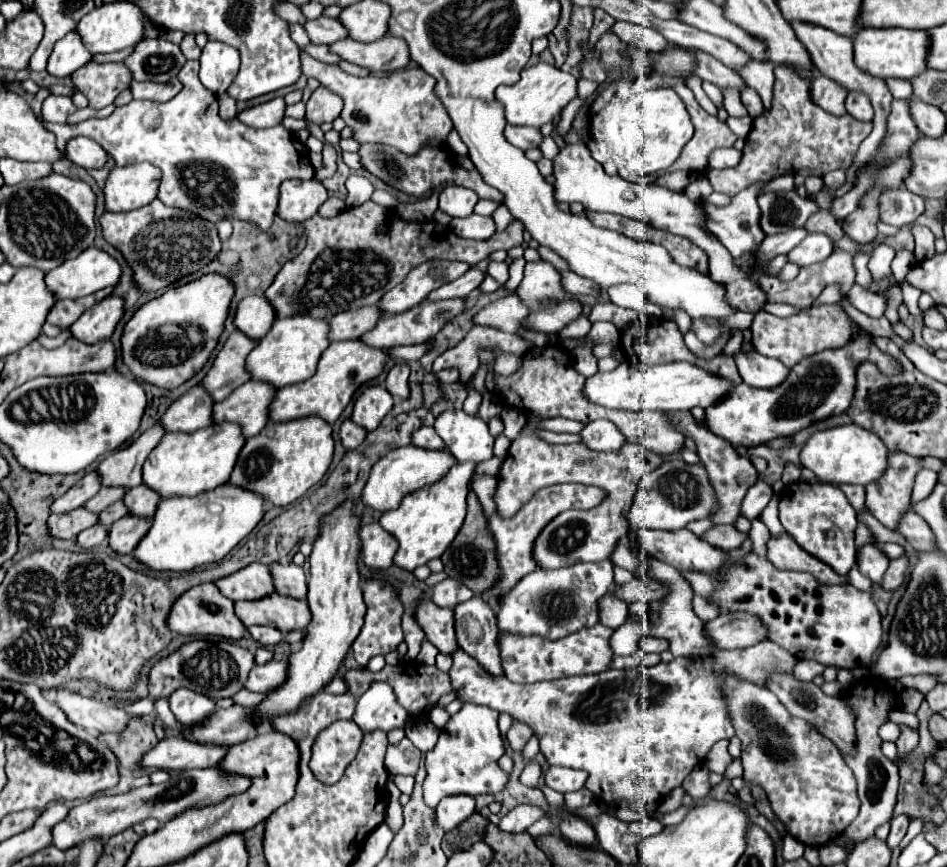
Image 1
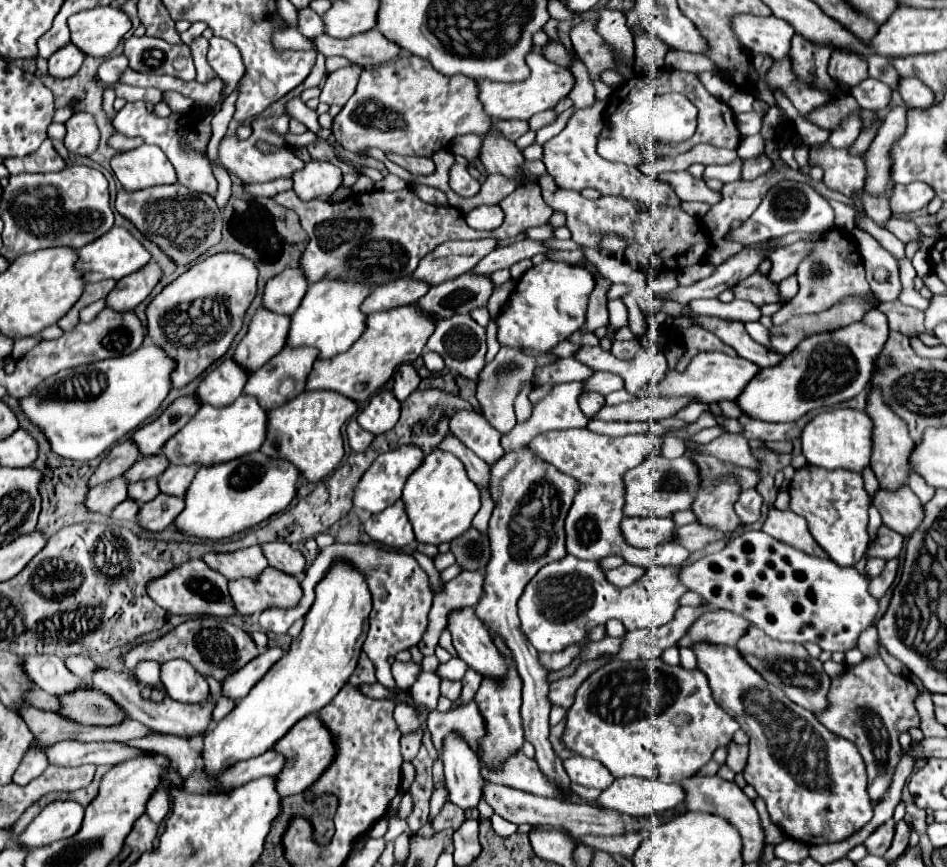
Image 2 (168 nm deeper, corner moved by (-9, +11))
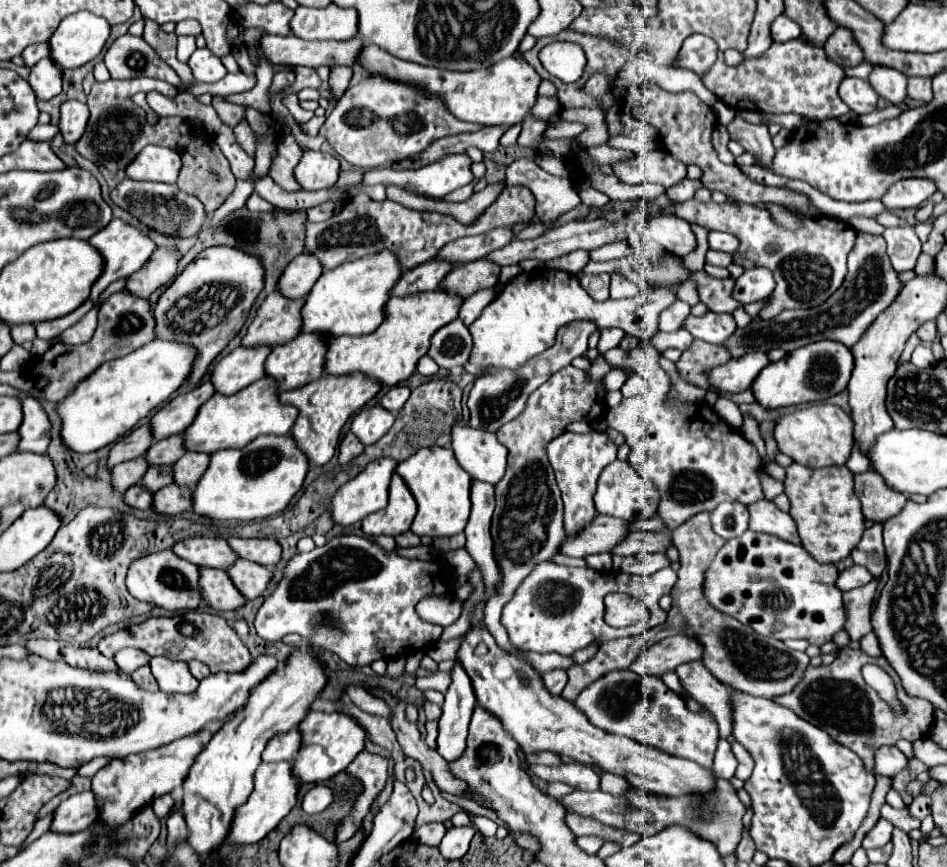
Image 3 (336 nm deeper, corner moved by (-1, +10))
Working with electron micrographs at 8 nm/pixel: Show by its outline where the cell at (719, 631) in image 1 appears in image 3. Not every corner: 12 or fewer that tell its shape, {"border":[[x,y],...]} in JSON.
{"border":[[691,636],[647,648],[631,666],[639,676],[663,676],[701,660]]}

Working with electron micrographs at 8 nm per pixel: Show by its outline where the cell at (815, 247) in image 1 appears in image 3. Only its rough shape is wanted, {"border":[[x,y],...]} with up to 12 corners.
{"border":[[767,268],[745,270],[735,280],[739,304],[765,300],[775,288]]}

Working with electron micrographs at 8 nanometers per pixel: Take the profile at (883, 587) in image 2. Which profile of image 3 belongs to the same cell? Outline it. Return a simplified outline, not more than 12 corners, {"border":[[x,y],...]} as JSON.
{"border":[[877,580],[843,592],[851,642],[869,634]]}

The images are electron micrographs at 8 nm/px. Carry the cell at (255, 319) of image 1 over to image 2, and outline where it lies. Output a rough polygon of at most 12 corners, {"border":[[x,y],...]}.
{"border":[[301,269],[265,283],[263,307],[293,315],[307,291]]}

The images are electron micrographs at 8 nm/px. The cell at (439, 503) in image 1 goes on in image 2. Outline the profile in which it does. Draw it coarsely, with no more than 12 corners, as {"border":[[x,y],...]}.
{"border":[[431,451],[401,499],[415,541],[449,543],[481,507],[455,455]]}

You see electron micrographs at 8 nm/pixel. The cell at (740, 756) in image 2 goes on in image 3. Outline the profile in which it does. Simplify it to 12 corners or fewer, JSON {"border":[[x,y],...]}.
{"border":[[733,744],[733,754],[739,760],[735,776],[749,780],[755,762],[741,744]]}

